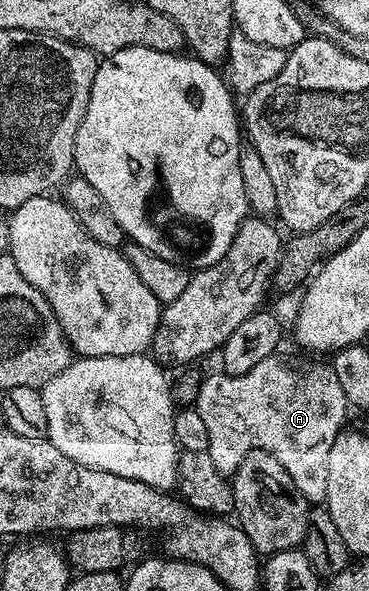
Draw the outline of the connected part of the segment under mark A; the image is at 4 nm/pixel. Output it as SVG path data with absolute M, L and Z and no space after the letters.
M276 353L265 357L265 361L257 361L257 365L253 365L253 369L249 369L240 375L229 375L226 373L218 373L219 375L211 375L202 380L199 384L199 395L195 398L194 410L199 410L199 419L203 422L203 427L207 430L207 443L205 450L213 457L213 465L217 465L217 469L222 475L232 476L241 465L241 461L245 461L245 457L251 451L268 451L273 453L273 457L277 457L277 461L281 461L285 465L285 473L289 473L289 477L293 477L293 485L297 485L299 492L307 499L308 504L319 505L326 500L329 493L329 449L333 449L333 441L339 436L340 431L344 430L347 419L347 411L349 412L349 404L345 397L345 392L341 390L341 385L337 382L337 373L333 373L330 362L318 363L318 358L307 357L311 359L286 359L282 353Z

